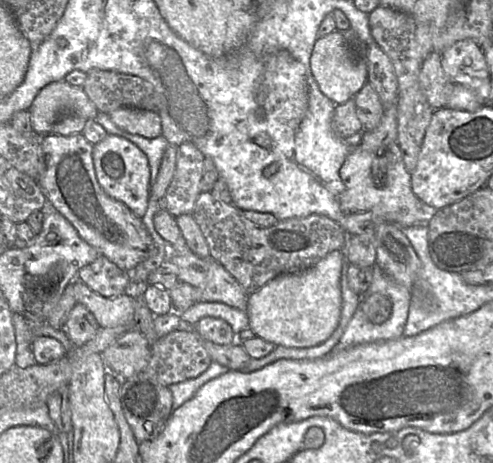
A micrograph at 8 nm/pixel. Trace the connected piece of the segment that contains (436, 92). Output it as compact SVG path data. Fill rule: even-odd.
M432 51L423 61L419 85L434 110L447 105L456 84L445 74L439 53Z

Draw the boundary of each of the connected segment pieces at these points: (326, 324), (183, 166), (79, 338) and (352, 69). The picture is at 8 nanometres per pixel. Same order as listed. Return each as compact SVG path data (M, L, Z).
M343 251L328 253L315 265L296 272L281 274L249 294L246 314L249 327L275 346L306 348L316 346L335 331L342 308L340 278Z
M192 143L176 147L176 169L165 195L160 199L163 208L173 217L191 214L201 193L204 155Z
M80 303L71 309L64 324L70 342L75 346L82 346L97 333L99 326L92 313Z
M338 30L316 40L310 70L320 91L336 105L353 98L368 81L366 60L351 48L345 35Z

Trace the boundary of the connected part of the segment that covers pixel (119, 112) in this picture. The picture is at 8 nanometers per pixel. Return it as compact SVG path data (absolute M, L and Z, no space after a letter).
M120 108L109 113L112 122L120 129L145 138L162 134L161 120L156 112L138 108Z

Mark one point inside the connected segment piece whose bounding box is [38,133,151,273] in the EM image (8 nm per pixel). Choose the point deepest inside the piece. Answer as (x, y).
(69, 182)

